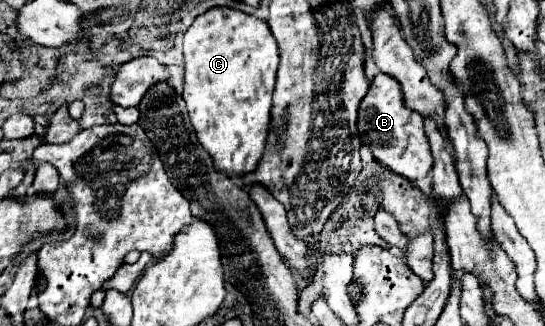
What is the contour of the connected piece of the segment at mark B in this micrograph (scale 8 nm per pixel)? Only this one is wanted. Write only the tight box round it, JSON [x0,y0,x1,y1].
[357,73,433,181]

